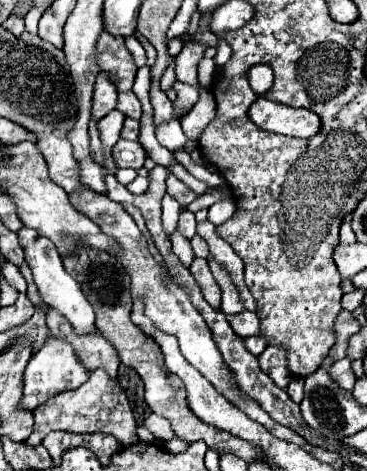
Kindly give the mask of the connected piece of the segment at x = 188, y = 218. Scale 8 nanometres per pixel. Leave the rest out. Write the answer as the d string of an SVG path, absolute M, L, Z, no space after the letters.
M188 209L180 211L180 221L178 221L178 231L186 237L186 239L192 239L196 235L196 219L194 219L194 213L190 213Z

